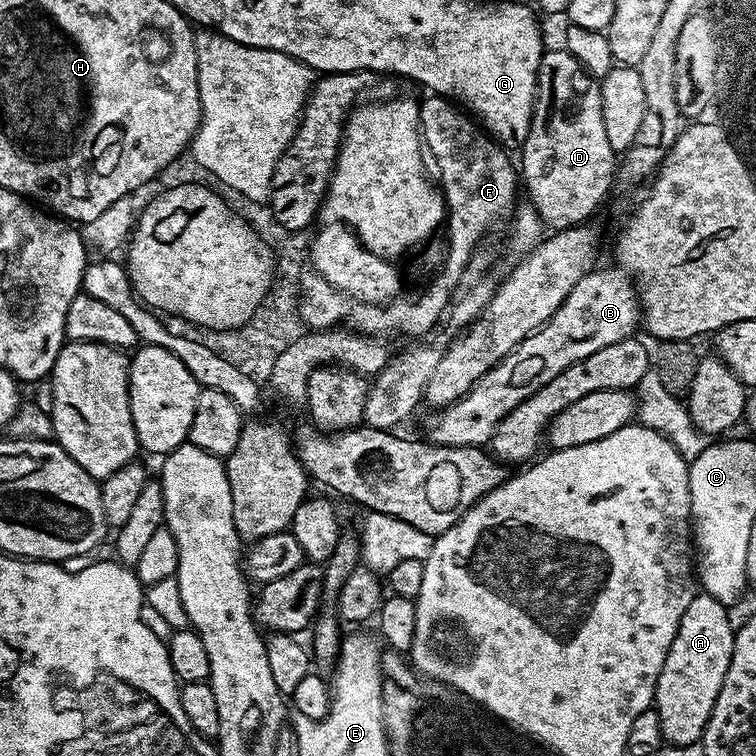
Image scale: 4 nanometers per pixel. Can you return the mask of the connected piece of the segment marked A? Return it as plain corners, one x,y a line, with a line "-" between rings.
697,594
686,606
678,634
670,642
662,674
658,674
654,707
662,722
662,734
669,745
700,744
714,702
724,685
726,670
732,657
734,623
728,617
729,609
718,598

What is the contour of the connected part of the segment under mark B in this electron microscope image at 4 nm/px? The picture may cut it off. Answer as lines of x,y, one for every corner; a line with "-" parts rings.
600,266
586,274
586,278
582,278
582,282
578,282
578,286
574,286
574,290
566,294
566,302
562,302
562,306
554,310
551,318
537,332
526,337
509,356
493,366
461,400
456,400
432,414
428,420
428,436
432,439
429,441
442,448
478,448
487,445
502,418
506,418
510,410
524,404
526,398
538,394
538,390
542,390
546,382
554,382
554,378
558,378
562,370
570,370
574,362
582,362
582,358
598,354
598,350
603,350
605,346
614,346
614,342
629,339
642,320
638,289
619,267
611,267

